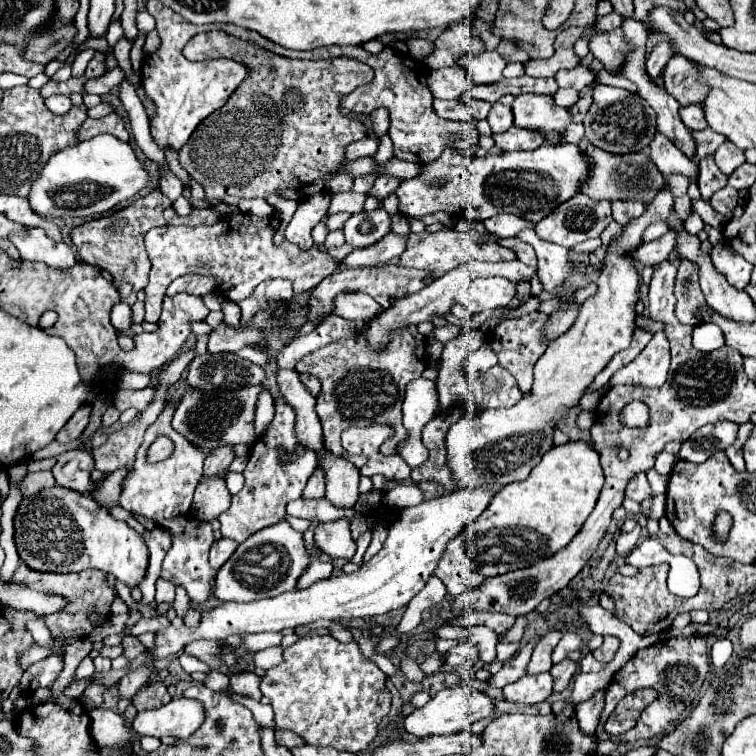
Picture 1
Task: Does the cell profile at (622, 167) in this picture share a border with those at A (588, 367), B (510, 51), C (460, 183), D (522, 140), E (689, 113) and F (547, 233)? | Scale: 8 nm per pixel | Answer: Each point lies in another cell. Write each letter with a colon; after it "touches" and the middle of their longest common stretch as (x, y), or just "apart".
A: touches (657, 193)
B: apart
C: touches (590, 171)
D: apart
E: apart
F: touches (594, 199)

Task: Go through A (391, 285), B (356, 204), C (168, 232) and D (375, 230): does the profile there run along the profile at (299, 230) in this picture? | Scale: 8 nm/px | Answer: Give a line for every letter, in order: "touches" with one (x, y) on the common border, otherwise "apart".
A: apart
B: touches (330, 202)
C: touches (298, 245)
D: apart

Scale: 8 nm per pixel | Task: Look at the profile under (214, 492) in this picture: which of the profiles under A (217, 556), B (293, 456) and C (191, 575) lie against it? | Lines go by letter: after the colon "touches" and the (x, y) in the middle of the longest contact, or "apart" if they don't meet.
A: apart
B: touches (227, 508)
C: touches (192, 503)

